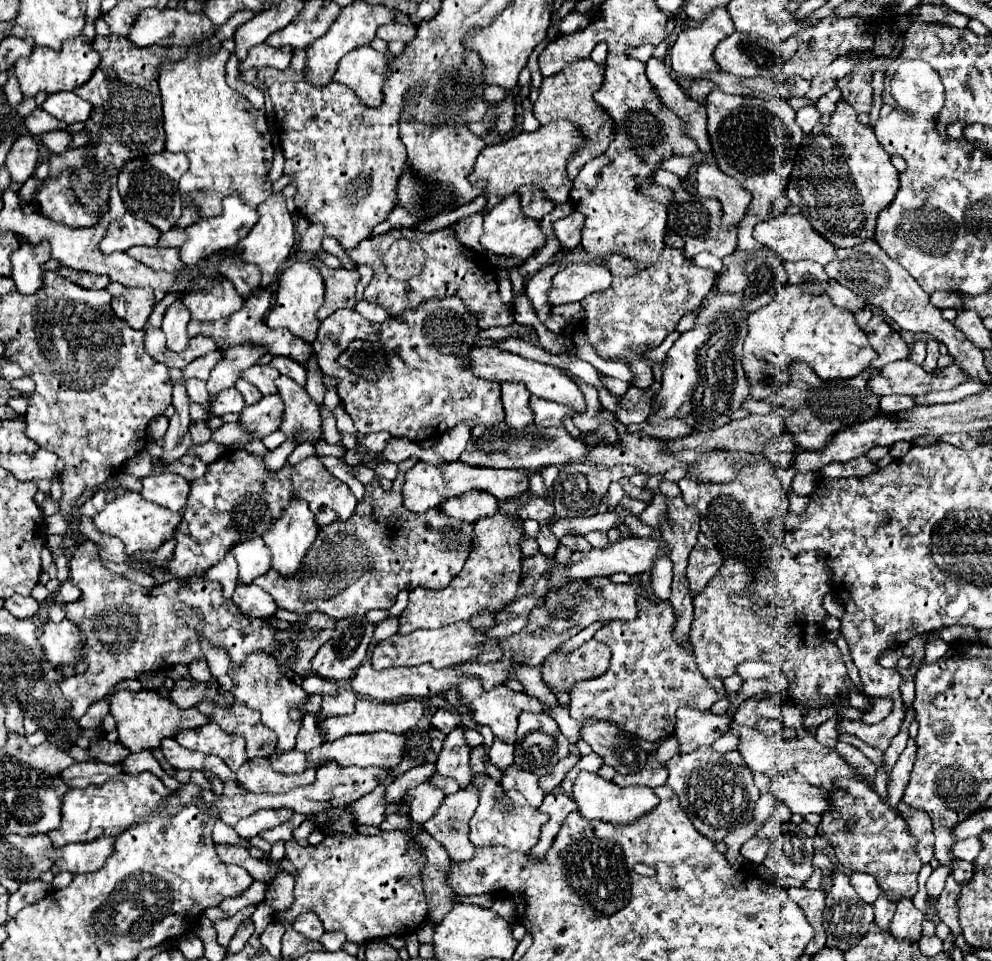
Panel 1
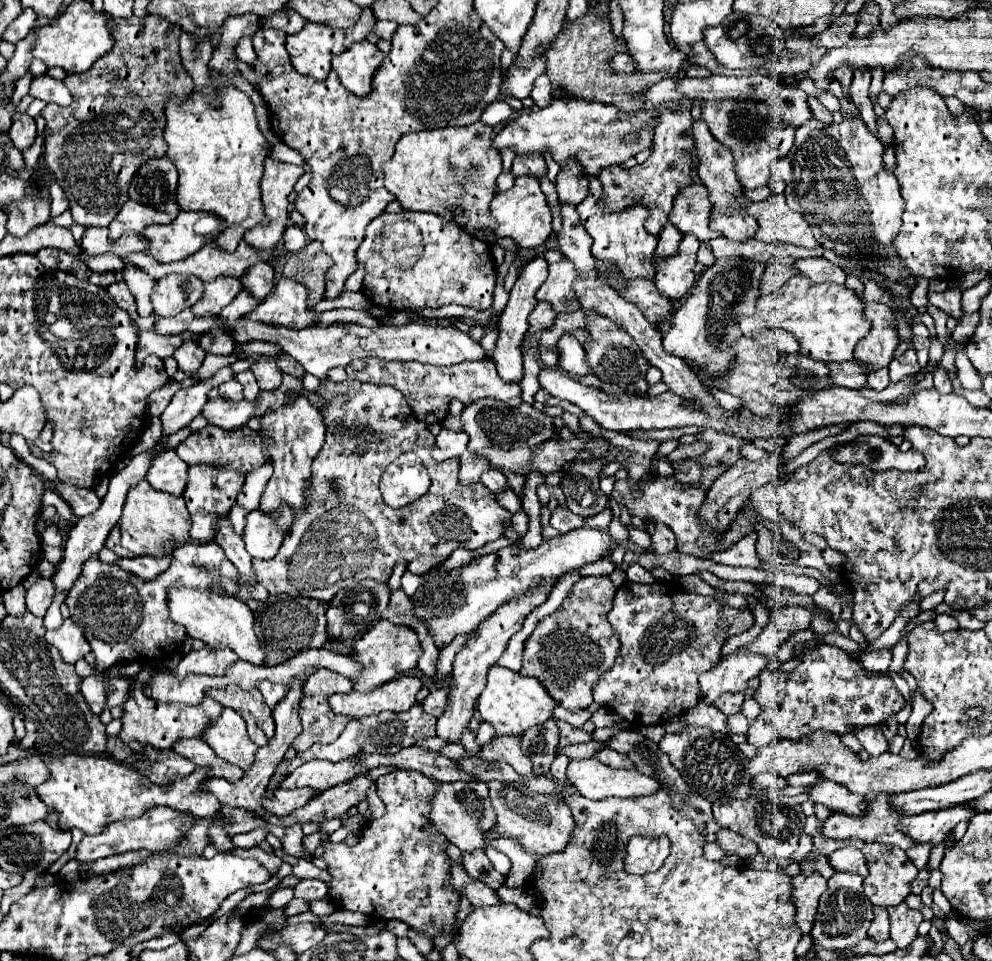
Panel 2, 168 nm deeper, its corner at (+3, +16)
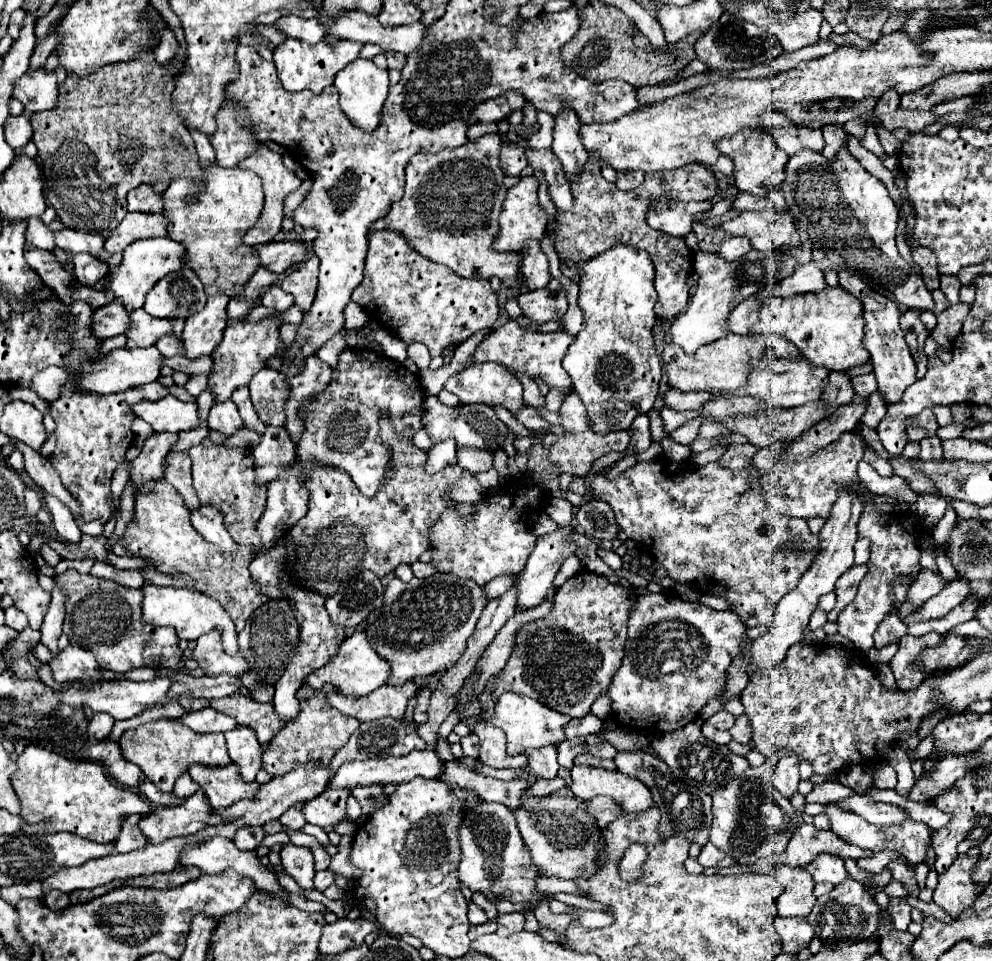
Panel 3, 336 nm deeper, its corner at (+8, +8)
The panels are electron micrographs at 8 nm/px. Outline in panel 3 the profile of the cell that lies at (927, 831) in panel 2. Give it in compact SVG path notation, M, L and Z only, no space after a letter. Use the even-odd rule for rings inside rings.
M826 804L826 816L830 818L832 832L836 832L836 836L846 844L858 846L862 850L870 850L874 854L882 852L882 850L894 850L906 860L908 866L926 862L926 848L930 846L930 828L926 824L904 820L902 824L874 826L874 824L868 824L866 820L860 820L860 816L852 816L852 812L840 812L840 808L836 808L836 804Z

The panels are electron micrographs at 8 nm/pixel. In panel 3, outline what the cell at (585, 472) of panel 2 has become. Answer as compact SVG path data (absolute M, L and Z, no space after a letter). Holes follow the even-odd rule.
M588 502L582 504L576 520L586 536L592 540L614 540L618 536L618 524L614 520L614 512L604 502Z

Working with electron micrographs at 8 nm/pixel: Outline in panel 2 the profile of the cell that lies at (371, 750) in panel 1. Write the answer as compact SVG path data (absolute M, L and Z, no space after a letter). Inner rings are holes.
M351 720L335 742L331 742L331 744L313 744L309 750L299 752L293 760L283 760L277 766L277 772L275 772L273 780L281 780L281 776L285 776L285 772L291 772L293 768L297 768L303 762L309 762L313 758L327 760L327 762L341 762L345 758L355 756L361 750L359 732L361 732L361 722L359 720Z

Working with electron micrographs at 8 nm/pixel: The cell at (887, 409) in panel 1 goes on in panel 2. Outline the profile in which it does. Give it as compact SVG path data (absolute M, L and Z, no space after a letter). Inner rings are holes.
M887 368L875 370L875 372L873 372L873 376L869 378L869 388L877 390L877 392L885 390L889 384L891 384L891 378L889 378L889 370L887 370Z

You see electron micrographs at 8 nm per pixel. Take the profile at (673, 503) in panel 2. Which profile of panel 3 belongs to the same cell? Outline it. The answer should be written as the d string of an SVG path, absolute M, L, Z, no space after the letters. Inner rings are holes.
M656 458L652 462L638 462L636 466L618 474L618 478L606 478L606 470L590 476L590 490L596 500L604 500L612 506L616 522L622 532L648 548L648 554L656 558L674 582L694 584L702 594L724 598L730 610L736 612L746 628L770 626L776 614L776 604L800 582L800 576L810 568L820 550L818 534L812 534L804 518L780 518L768 520L768 506L760 492L752 490L750 470L730 470L718 462L696 466L690 460L672 462Z

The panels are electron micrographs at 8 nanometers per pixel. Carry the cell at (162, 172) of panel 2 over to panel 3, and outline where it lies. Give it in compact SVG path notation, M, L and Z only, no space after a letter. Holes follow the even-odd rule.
M140 186L128 192L128 212L150 212L160 214L162 212L162 194L156 194L152 188Z

